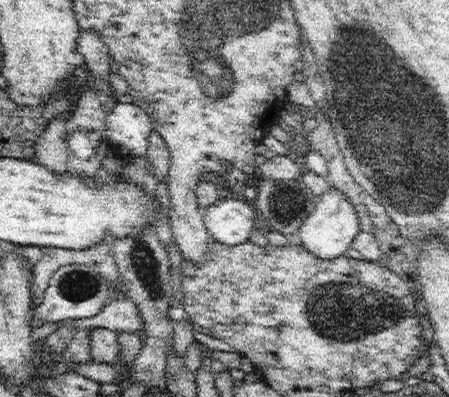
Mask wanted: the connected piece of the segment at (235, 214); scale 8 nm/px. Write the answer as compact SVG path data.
M218 199L215 203L208 201L206 210L203 211L203 221L210 236L213 236L222 244L232 246L242 244L242 242L249 240L250 232L252 232L255 227L261 226L252 203L234 199Z

